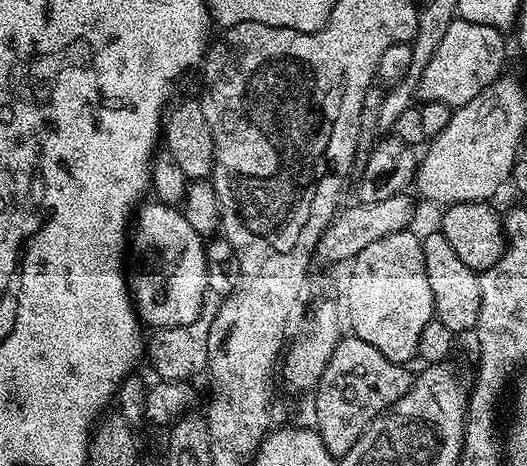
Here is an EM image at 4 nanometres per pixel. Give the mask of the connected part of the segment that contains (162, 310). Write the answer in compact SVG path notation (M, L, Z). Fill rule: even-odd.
M159 201L143 204L134 219L132 235L132 249L136 251L138 268L128 277L128 288L131 300L143 326L157 331L164 328L183 327L190 324L202 314L204 295L207 293L206 277L207 263L204 239L195 231L183 216L181 210L175 206L165 205Z

